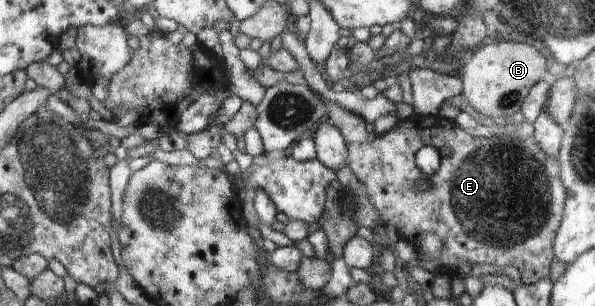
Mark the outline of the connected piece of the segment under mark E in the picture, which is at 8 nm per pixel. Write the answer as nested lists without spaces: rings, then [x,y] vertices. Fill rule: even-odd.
[[[314,90],[315,96],[319,98],[320,101],[323,101],[324,105],[327,105],[327,112],[330,113],[328,119],[330,124],[335,128],[340,130],[340,133],[345,139],[345,144],[347,147],[347,166],[353,171],[353,174],[357,177],[357,180],[365,187],[367,191],[367,196],[369,202],[374,206],[376,213],[379,215],[380,221],[382,224],[391,224],[396,228],[396,232],[400,236],[400,239],[407,240],[409,243],[412,243],[415,247],[416,252],[421,252],[426,260],[431,259],[442,269],[453,269],[446,272],[450,275],[450,280],[454,274],[458,274],[455,269],[462,267],[463,264],[468,265],[486,265],[486,264],[496,264],[496,266],[513,266],[517,268],[522,277],[523,286],[528,286],[535,284],[549,276],[550,268],[552,264],[552,259],[555,257],[553,252],[553,241],[559,228],[559,223],[561,222],[561,215],[563,214],[563,205],[566,199],[565,193],[566,190],[563,188],[563,184],[560,178],[560,164],[556,159],[552,159],[544,152],[542,149],[536,145],[536,142],[532,137],[527,140],[518,140],[508,136],[493,136],[491,138],[482,138],[468,136],[468,132],[464,132],[462,128],[457,126],[454,121],[450,121],[440,118],[438,115],[429,115],[422,117],[421,115],[413,115],[411,118],[406,120],[398,120],[396,126],[386,132],[384,135],[376,135],[376,138],[372,140],[367,140],[367,135],[369,133],[369,125],[363,120],[360,115],[356,115],[354,112],[345,110],[343,107],[340,107],[334,102],[324,99],[321,95],[318,95]],[[422,146],[432,146],[436,148],[439,152],[447,148],[450,151],[448,156],[442,156],[440,160],[440,168],[436,173],[432,175],[420,176],[422,180],[427,181],[428,189],[427,190],[418,190],[416,184],[418,183],[418,166],[416,165],[416,154],[420,151]]]

